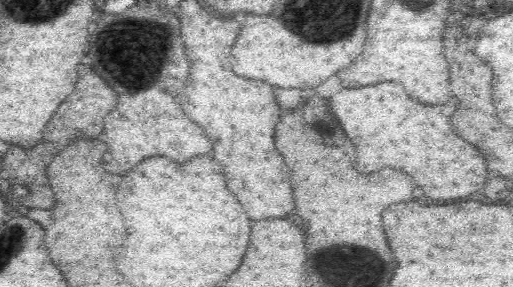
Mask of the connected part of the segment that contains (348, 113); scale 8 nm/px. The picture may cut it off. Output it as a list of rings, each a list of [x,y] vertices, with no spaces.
[[[385,82],[341,90],[329,98],[329,106],[345,128],[345,134],[353,140],[359,170],[365,174],[377,172],[383,166],[403,168],[417,186],[427,190],[425,196],[431,200],[463,198],[473,194],[475,186],[487,182],[483,172],[489,170],[483,154],[463,138],[457,138],[451,128],[451,114],[457,110],[453,104],[425,106],[409,100],[401,84]]]

